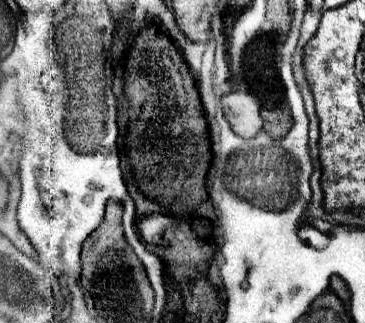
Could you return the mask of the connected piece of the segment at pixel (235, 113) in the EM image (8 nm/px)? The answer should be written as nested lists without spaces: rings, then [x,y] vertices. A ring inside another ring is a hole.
[[[229,92],[221,98],[223,114],[231,124],[231,130],[241,138],[253,138],[261,132],[259,102],[247,92]]]

